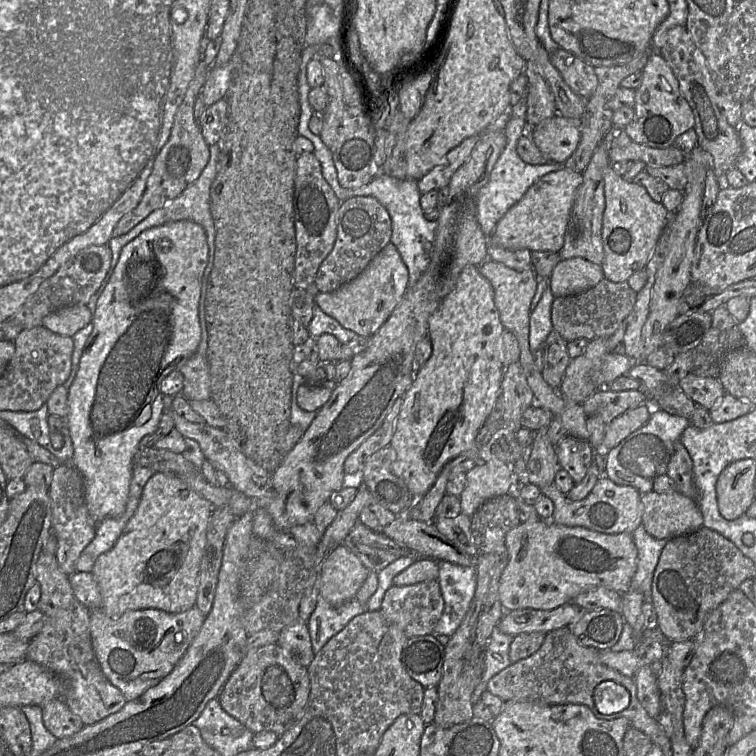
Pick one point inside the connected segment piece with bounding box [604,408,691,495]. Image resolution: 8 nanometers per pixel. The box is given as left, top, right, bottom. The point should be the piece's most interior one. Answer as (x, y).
(637, 461)

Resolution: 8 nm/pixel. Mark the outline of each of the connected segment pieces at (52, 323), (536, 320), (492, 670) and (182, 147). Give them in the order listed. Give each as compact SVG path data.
M85 304L62 307L44 317L42 326L53 333L73 337L92 321L93 313Z
M548 280L539 304L530 314L529 346L533 355L543 346L546 338L553 331L551 307L554 299Z
M495 627L483 651L484 672L482 681L489 681L494 675L511 664L510 646L513 636L505 634Z
M202 61L198 63L195 76L188 87L184 101L176 112L170 137L154 160L153 169L147 179L143 196L139 204L118 221L113 229L112 237L128 233L150 213L177 198L199 177L207 165L210 159L210 146L203 138L199 122L194 115L194 106L205 85L209 71L209 66L206 66Z

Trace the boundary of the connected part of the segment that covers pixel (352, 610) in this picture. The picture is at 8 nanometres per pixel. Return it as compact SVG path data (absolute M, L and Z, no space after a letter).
M318 595L315 609L307 621L313 652L316 654L351 619L365 611L368 610L360 604L356 597L336 607Z

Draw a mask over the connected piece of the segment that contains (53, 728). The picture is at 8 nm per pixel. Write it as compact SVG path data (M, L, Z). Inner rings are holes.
M53 699L42 706L43 722L47 730L57 739L79 732L84 724L73 714L64 700Z

